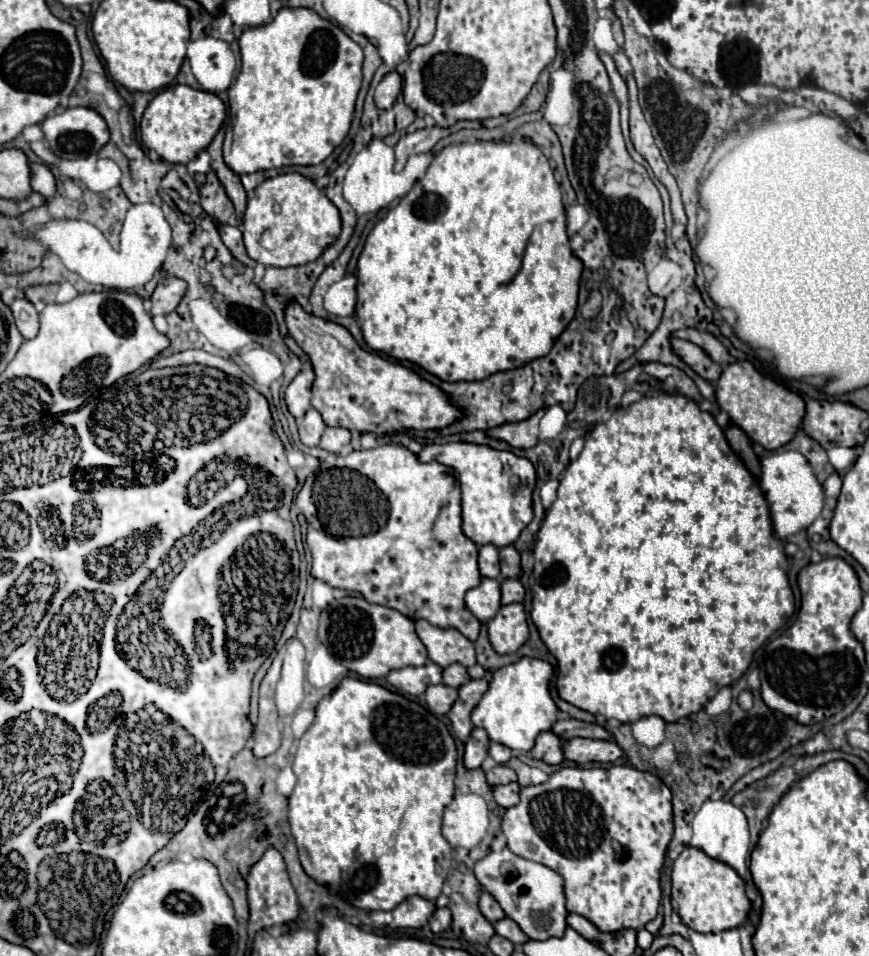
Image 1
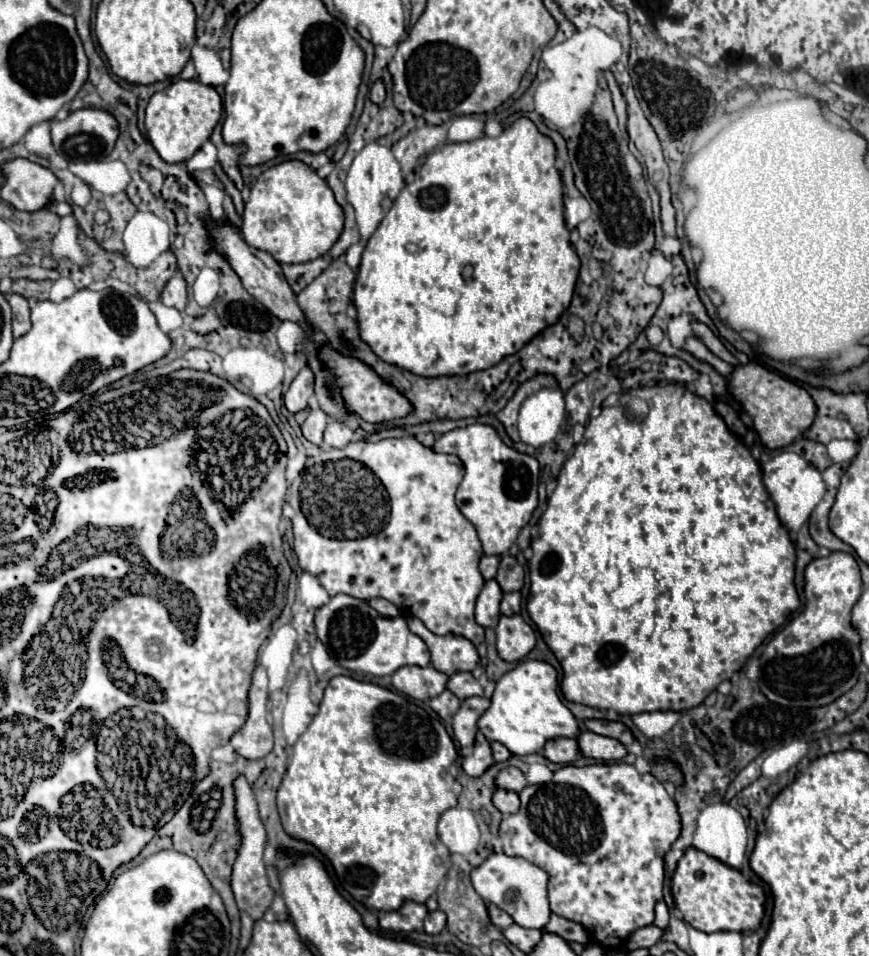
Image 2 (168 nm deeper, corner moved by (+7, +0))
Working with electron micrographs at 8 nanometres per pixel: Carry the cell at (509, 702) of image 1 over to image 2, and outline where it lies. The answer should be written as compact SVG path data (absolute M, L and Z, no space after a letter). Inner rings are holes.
M523 660L517 668L505 672L497 680L491 704L477 720L477 728L485 734L489 742L501 742L515 756L541 752L545 740L549 738L579 736L579 722L559 700L557 672L553 666L541 660Z

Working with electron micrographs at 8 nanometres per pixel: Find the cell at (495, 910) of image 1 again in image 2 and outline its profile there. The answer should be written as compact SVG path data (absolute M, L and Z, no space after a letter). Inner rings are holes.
M489 904L489 906L487 906L487 912L489 912L489 920L491 920L491 924L493 924L493 926L497 926L497 928L501 928L501 930L513 924L511 916L507 916L507 912L499 910L499 908L497 908L497 906L493 906L493 904Z

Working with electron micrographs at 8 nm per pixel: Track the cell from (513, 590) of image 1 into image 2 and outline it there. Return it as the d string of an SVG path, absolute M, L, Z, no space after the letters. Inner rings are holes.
M509 592L501 600L501 614L517 614L521 608L521 594L519 592Z

